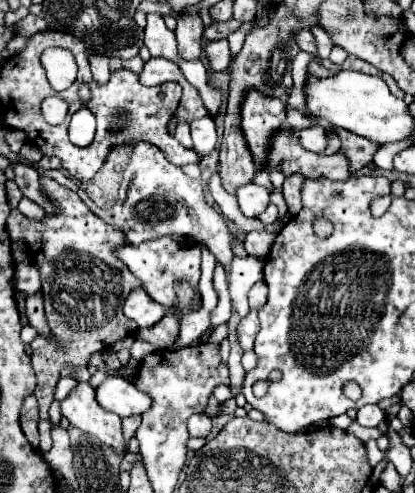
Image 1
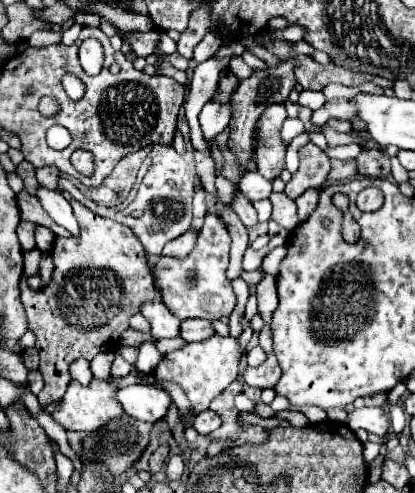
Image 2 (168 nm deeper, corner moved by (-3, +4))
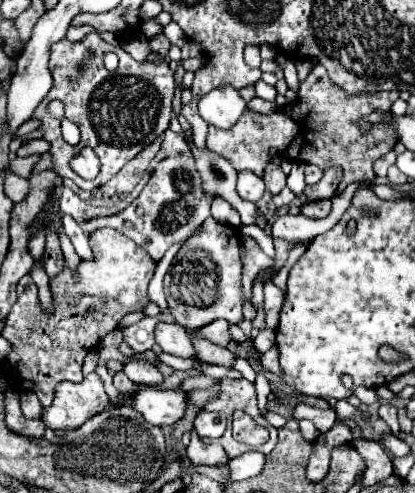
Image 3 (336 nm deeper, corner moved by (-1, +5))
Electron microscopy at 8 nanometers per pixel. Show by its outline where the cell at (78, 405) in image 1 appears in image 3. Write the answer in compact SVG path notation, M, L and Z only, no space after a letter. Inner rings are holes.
M90 372L78 384L74 384L74 382L60 382L56 386L56 398L54 398L52 406L44 410L42 422L48 428L52 428L52 430L74 430L74 428L82 426L94 414L100 414L102 410L106 410L108 404L110 404L110 398L104 392L104 384L100 380L100 376L96 372Z

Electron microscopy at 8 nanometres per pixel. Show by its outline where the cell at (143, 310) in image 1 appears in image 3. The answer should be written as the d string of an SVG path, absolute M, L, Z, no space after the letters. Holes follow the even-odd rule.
M160 322L156 326L156 342L166 354L178 356L178 358L194 358L194 346L188 340L188 334L180 324L166 324Z

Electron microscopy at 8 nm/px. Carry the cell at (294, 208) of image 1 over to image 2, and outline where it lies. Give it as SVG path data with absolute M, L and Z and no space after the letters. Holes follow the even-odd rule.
M308 189L304 191L298 199L296 199L296 205L298 205L298 219L300 221L306 221L310 217L310 213L314 211L316 203L318 203L318 189Z

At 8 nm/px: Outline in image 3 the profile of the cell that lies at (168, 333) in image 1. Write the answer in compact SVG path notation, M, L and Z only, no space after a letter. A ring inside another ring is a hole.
M216 320L212 322L210 326L204 326L198 330L198 334L202 334L204 338L208 338L212 344L218 344L218 346L228 346L234 338L230 336L230 324L226 320Z

